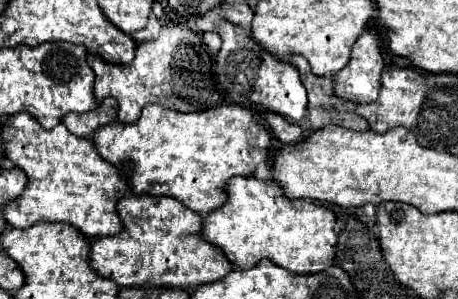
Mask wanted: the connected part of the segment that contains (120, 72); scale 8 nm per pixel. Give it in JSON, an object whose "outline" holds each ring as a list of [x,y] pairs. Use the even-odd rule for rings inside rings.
{"outline":[[[185,24],[163,26],[157,40],[137,46],[135,58],[127,66],[109,64],[101,58],[93,58],[89,64],[95,72],[95,98],[113,96],[119,102],[117,118],[123,124],[135,122],[145,104],[163,104],[177,112],[199,112],[219,102],[219,90],[211,72],[211,54],[201,42],[201,36]],[[193,74],[197,74],[197,80],[193,80]]]}

